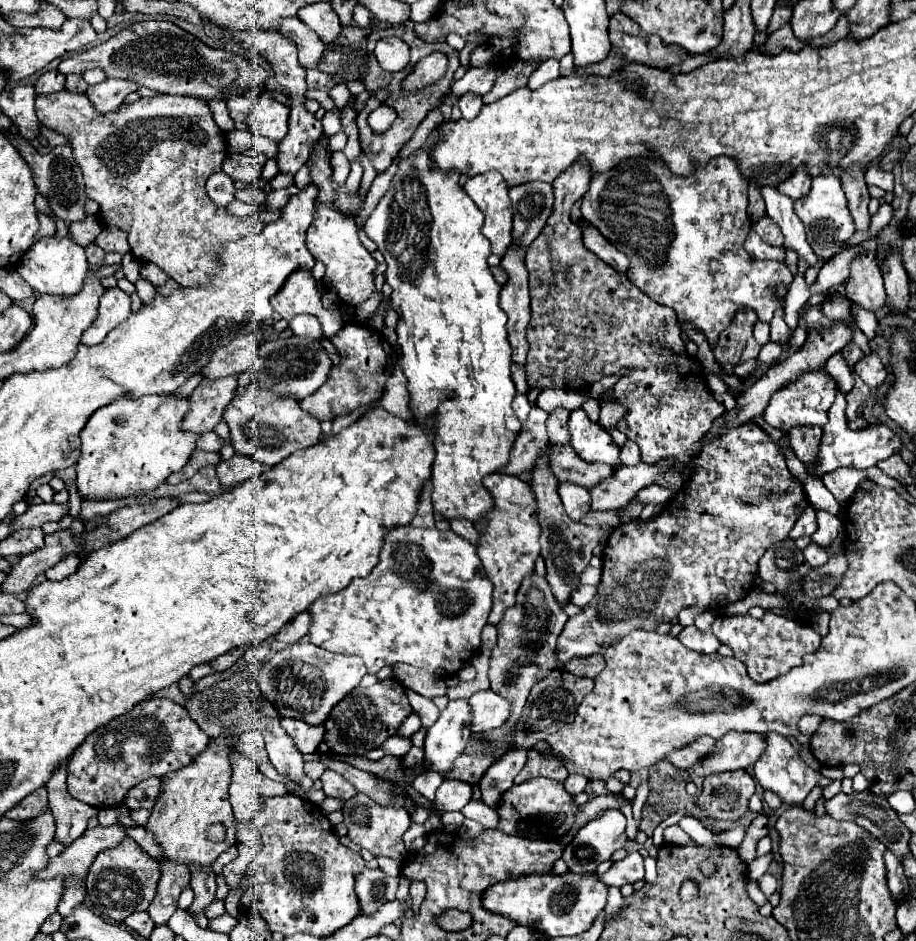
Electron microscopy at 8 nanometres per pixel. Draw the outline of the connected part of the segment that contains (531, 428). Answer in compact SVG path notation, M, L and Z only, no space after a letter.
M532 407L510 451L510 465L506 465L506 469L500 469L500 473L516 475L532 469L534 459L538 457L538 451L546 443L546 419L548 419L546 411Z

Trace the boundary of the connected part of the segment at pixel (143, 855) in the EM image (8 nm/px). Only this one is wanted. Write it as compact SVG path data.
M126 837L120 845L98 853L86 877L86 889L90 901L100 913L104 913L116 923L122 923L130 913L148 909L156 895L158 879L160 863L152 859L146 851L142 851L142 847L134 839Z

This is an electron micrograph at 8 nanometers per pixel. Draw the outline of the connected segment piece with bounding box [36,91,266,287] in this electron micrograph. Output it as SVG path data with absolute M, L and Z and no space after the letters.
M58 91L36 97L36 115L40 123L56 133L62 133L74 153L78 167L84 173L86 197L100 203L100 217L110 227L120 227L128 233L132 255L140 261L156 263L182 287L204 287L220 269L220 253L224 243L242 239L250 233L260 233L266 223L256 215L234 217L224 207L218 207L206 195L206 179L222 169L226 157L226 139L212 119L212 111L204 99L194 97L142 97L134 103L122 103L114 113L98 113L86 93Z

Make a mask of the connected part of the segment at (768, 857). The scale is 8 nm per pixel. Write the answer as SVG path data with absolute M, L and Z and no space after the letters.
M768 853L762 857L756 858L750 865L750 875L760 876L768 869L771 861L773 860L772 853Z

